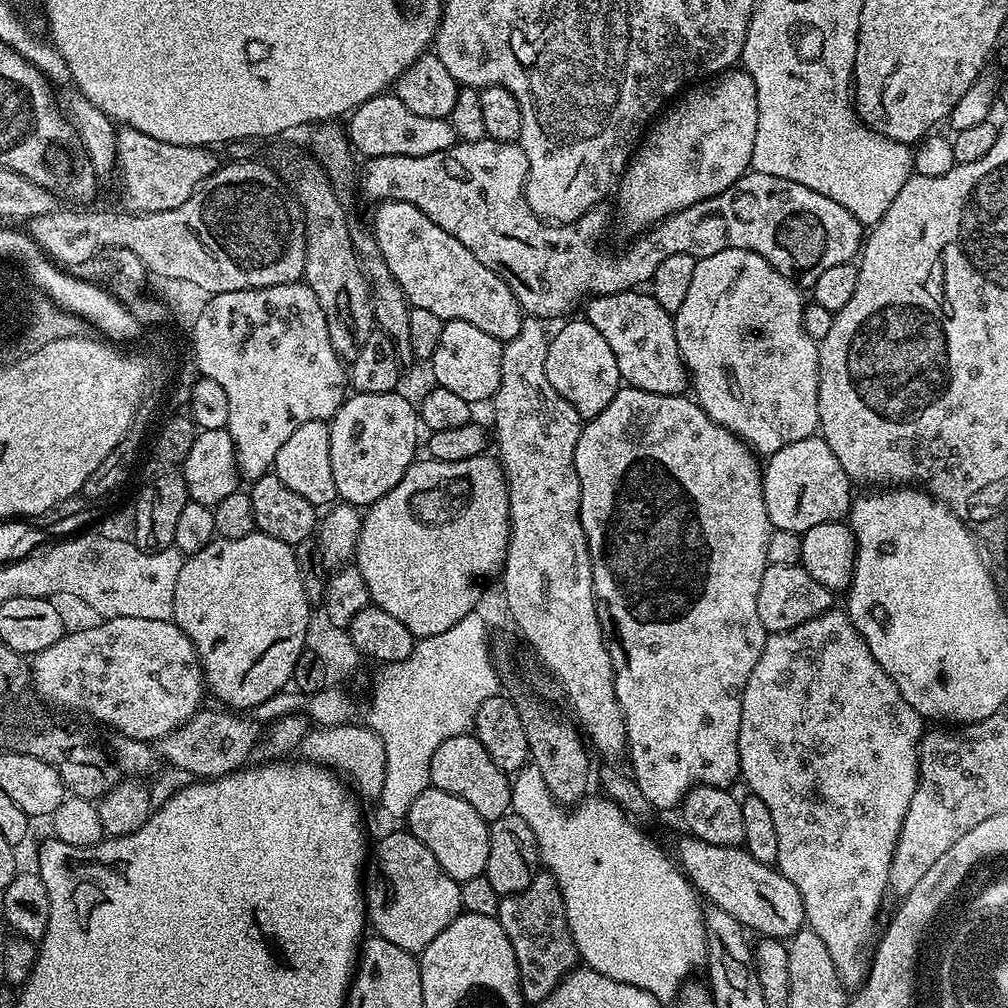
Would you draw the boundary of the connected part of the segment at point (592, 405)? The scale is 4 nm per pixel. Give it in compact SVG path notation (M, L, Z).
M586 318L571 320L565 321L566 324L560 327L557 333L554 332L549 339L546 352L546 378L549 379L554 390L558 390L558 394L578 410L581 419L589 420L600 414L610 404L614 394L619 392L622 381L618 362L615 361L614 352L607 345L606 338L603 338Z

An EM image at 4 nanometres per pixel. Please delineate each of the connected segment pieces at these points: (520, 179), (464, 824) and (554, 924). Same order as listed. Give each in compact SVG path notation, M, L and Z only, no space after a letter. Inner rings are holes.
M482 139L482 140L469 140L467 142L457 142L455 146L453 146L450 150L446 150L445 152L439 152L438 154L426 154L425 156L419 156L418 158L410 158L409 156L374 156L363 161L364 169L362 167L358 172L358 188L361 192L364 191L366 195L372 199L372 202L383 202L386 200L401 200L402 202L410 202L414 206L418 206L418 210L422 210L422 214L426 214L426 218L430 218L430 222L434 222L438 226L442 226L442 230L446 230L446 234L454 234L454 238L458 238L458 242L462 242L462 246L466 250L470 250L473 254L478 258L478 262L482 262L482 266L486 266L490 270L494 270L494 274L498 274L501 278L506 281L506 283L510 286L510 290L516 297L518 298L518 302L520 303L521 308L524 309L525 313L529 317L535 318L541 322L549 322L548 320L556 320L559 316L561 318L567 317L569 314L567 312L572 312L576 307L581 304L585 298L591 298L594 296L609 296L610 294L618 294L619 292L630 292L636 289L639 289L641 286L647 285L649 281L652 279L652 275L654 274L654 270L658 270L658 266L662 263L666 258L670 258L670 254L690 254L694 257L702 257L709 256L710 254L718 254L718 250L726 250L727 248L741 248L742 250L751 250L754 254L758 254L762 258L766 258L766 262L770 262L770 266L774 266L774 270L778 270L778 274L782 274L788 280L791 280L793 284L799 286L801 289L808 290L811 289L811 286L814 282L818 282L819 276L827 270L830 266L838 266L839 264L849 263L861 251L862 241L865 239L866 232L862 227L861 222L858 218L854 218L854 214L850 214L850 210L846 210L846 206L838 206L838 202L834 202L834 198L826 198L826 194L818 194L818 190L810 190L806 186L802 186L799 180L787 180L786 178L774 178L774 174L762 174L761 172L747 171L743 176L738 178L738 182L734 182L734 186L730 186L726 190L722 190L718 194L714 194L710 198L706 198L702 202L694 202L694 206L686 206L681 210L681 212L675 212L673 216L667 216L666 219L661 220L658 224L653 224L651 228L647 229L643 234L637 235L635 237L636 240L632 245L629 246L625 252L620 252L617 256L607 256L606 253L600 249L600 239L604 236L604 227L608 224L608 212L604 209L604 206L597 206L591 208L586 214L582 214L579 216L573 224L550 224L545 221L538 219L535 214L530 210L530 206L526 202L526 198L524 197L524 184L528 181L528 163L526 162L526 154L522 150L522 146L517 142L515 144L511 144L510 142L498 142L497 140L490 139Z
M429 786L414 798L406 823L407 831L412 832L434 858L438 858L438 866L442 866L450 878L459 882L483 876L490 858L489 821L484 820L474 806L462 802L462 798L454 798L454 794L446 794L446 790Z
M537 871L526 890L503 897L498 919L502 930L506 930L506 938L510 938L510 946L514 946L524 1003L534 1006L546 999L578 964L576 943L566 918L566 906L562 902L558 882L551 872Z

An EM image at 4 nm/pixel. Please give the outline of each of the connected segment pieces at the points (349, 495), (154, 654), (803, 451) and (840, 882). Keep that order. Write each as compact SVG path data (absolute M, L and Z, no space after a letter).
M399 391L383 392L382 394L356 392L345 399L328 424L330 470L334 470L336 495L343 503L370 506L374 502L378 502L378 498L390 494L390 490L394 490L394 486L398 486L398 482L402 482L402 474L406 474L406 470L417 459L416 435L422 432L421 425L418 423L418 412L414 404L400 395Z
M110 618L101 619L100 624L93 628L84 628L81 632L69 631L54 646L46 646L46 650L35 653L30 660L30 680L34 685L34 692L44 700L49 700L52 704L69 704L76 712L85 712L89 716L87 719L92 722L99 722L105 728L111 728L114 732L119 732L121 736L128 736L132 740L143 740L154 742L164 737L166 734L184 724L193 716L196 711L201 709L202 694L205 695L206 685L204 683L203 668L200 659L193 648L193 644L175 621L150 619L150 618Z
M819 434L782 446L782 450L767 457L762 475L764 501L773 528L803 534L810 526L840 522L849 515L854 499L853 481L849 480L846 470L842 470L842 462L834 458L834 450L826 446L824 437Z
M829 610L823 612L818 618L810 618L810 622L802 622L802 626L794 626L794 630L789 632L773 632L769 635L764 649L762 650L762 658L758 658L758 662L754 665L754 670L750 670L750 678L746 682L746 690L742 694L742 726L738 730L738 754L740 755L740 776L742 780L748 783L747 791L753 796L762 798L762 802L766 802L766 806L770 810L770 814L774 817L774 830L778 830L778 858L775 867L780 869L780 873L786 878L790 878L790 882L794 882L794 886L798 886L798 894L802 894L802 906L804 907L804 918L807 927L814 930L814 934L818 934L818 938L822 938L822 942L826 942L826 950L830 950L830 959L834 962L834 966L838 970L840 980L845 986L859 986L864 983L864 978L868 974L869 961L863 956L864 947L873 939L874 933L877 931L876 919L880 916L880 903L884 900L884 891L889 891L888 875L890 874L890 862L894 846L898 840L898 834L902 828L902 818L906 816L906 810L910 808L910 798L914 796L916 783L920 781L920 738L926 731L926 721L924 717L918 715L914 710L914 706L910 706L910 702L906 702L902 698L902 694L898 690L898 686L894 686L894 682L886 674L886 670L882 670L882 666L878 666L878 662L874 658L874 654L870 654L870 646L866 646L866 642L858 634L858 630L850 622L847 611Z

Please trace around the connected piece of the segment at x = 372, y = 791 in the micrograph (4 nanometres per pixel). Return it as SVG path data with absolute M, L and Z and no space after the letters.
M360 722L320 726L315 730L309 731L301 741L299 755L304 755L301 757L305 761L319 764L329 770L339 770L357 797L379 797L386 778L386 750L378 734L374 734L371 728Z

